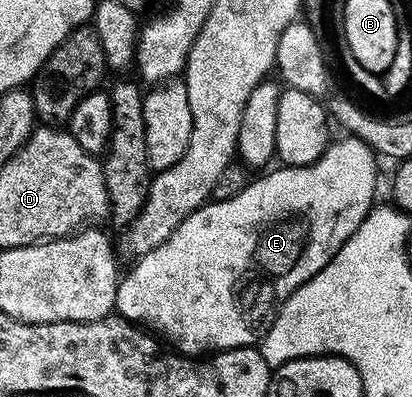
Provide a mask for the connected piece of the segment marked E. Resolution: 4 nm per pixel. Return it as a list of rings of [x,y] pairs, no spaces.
[[[352,137],[343,138],[345,139],[339,139],[336,143],[335,140],[328,142],[327,148],[323,150],[317,161],[313,161],[304,167],[276,166],[276,171],[268,170],[263,173],[268,173],[268,175],[263,175],[260,179],[252,178],[247,187],[241,189],[241,193],[237,193],[237,197],[208,201],[197,208],[194,213],[185,217],[177,225],[176,231],[165,242],[157,245],[157,249],[153,249],[134,264],[135,271],[129,272],[128,275],[126,272],[120,278],[117,297],[115,298],[115,311],[122,318],[136,325],[146,325],[148,328],[154,329],[164,340],[166,340],[165,338],[172,339],[176,343],[174,346],[188,357],[199,357],[204,353],[228,351],[234,347],[250,347],[258,344],[262,340],[263,334],[271,328],[271,323],[275,320],[276,314],[285,300],[302,283],[308,283],[317,272],[325,269],[327,262],[339,252],[345,241],[349,241],[349,237],[353,237],[353,233],[361,225],[361,221],[365,221],[367,214],[371,212],[373,206],[371,198],[375,195],[375,161],[377,161],[377,155],[363,140]]]

